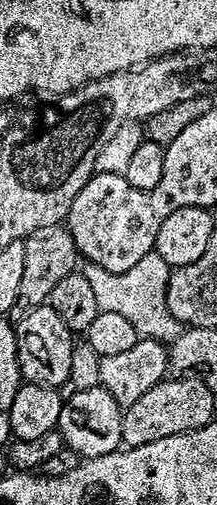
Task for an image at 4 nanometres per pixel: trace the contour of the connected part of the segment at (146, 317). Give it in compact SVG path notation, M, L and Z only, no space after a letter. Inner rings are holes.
M151 253L143 257L143 261L135 261L135 265L131 265L131 269L123 273L111 273L107 269L96 267L94 263L85 263L83 274L91 283L91 290L95 293L99 311L119 313L126 321L131 321L131 325L135 325L138 336L160 339L162 343L168 345L183 330L183 325L175 321L175 317L171 317L171 311L167 309L170 270L163 257Z

